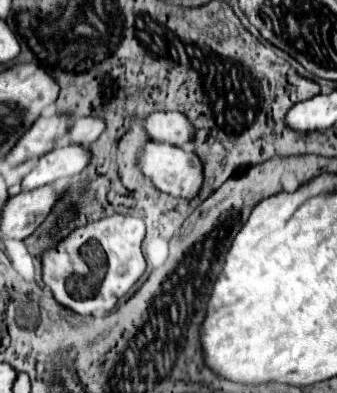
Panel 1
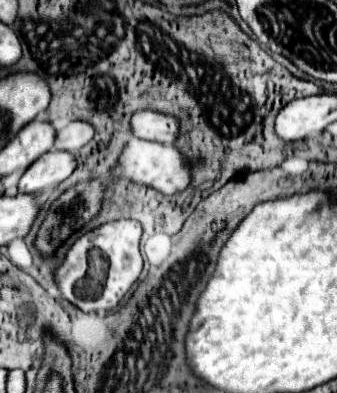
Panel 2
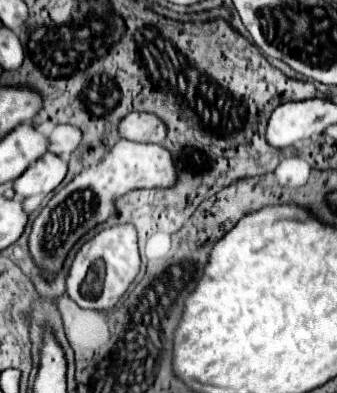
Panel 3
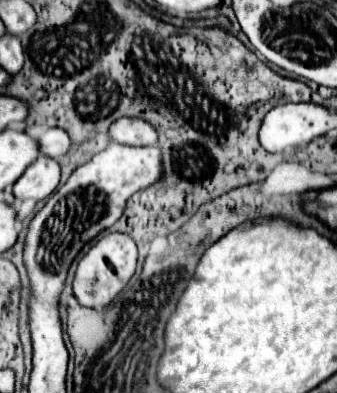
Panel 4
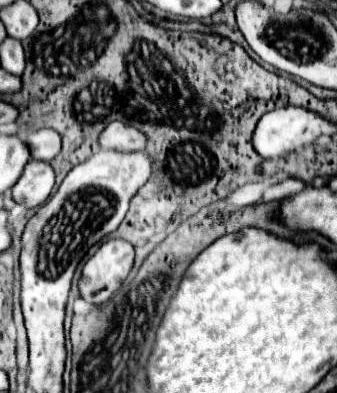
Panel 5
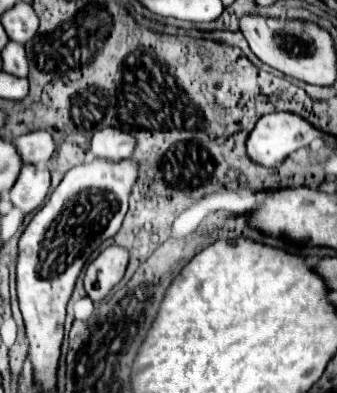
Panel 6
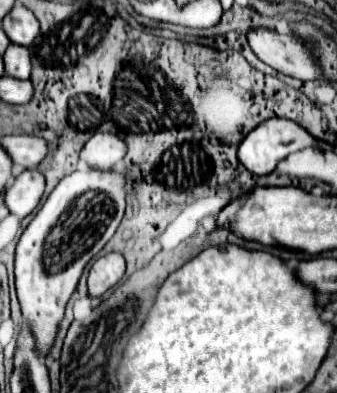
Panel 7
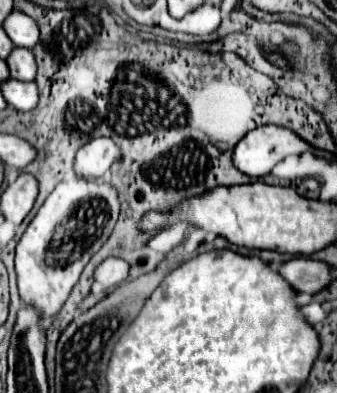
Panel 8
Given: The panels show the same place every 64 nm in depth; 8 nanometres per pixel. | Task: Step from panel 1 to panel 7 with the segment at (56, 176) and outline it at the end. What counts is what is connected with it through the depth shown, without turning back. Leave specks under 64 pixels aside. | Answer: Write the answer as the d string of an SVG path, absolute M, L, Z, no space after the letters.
M24 170L6 190L4 202L10 214L26 218L40 202L44 192L44 176L38 170Z

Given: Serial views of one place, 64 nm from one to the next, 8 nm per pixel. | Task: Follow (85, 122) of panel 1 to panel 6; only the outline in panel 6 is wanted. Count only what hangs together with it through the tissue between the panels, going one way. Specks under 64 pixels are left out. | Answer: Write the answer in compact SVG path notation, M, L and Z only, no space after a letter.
M30 132L18 138L12 138L12 144L16 144L16 150L20 152L22 164L44 164L54 152L54 140L48 132Z

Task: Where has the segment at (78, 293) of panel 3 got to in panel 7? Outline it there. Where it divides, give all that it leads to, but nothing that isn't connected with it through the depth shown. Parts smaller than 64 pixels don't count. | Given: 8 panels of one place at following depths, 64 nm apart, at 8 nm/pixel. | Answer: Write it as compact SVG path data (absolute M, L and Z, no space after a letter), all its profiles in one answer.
M110 252L92 264L90 274L88 274L88 286L90 290L106 292L122 280L124 272L126 272L124 256Z

